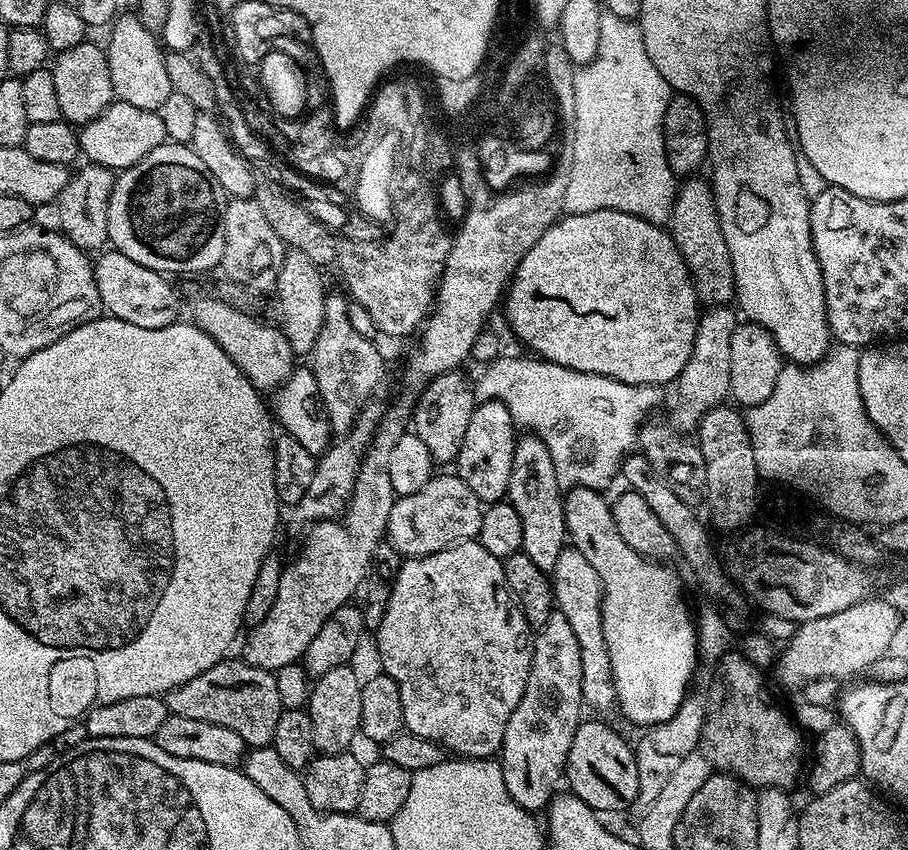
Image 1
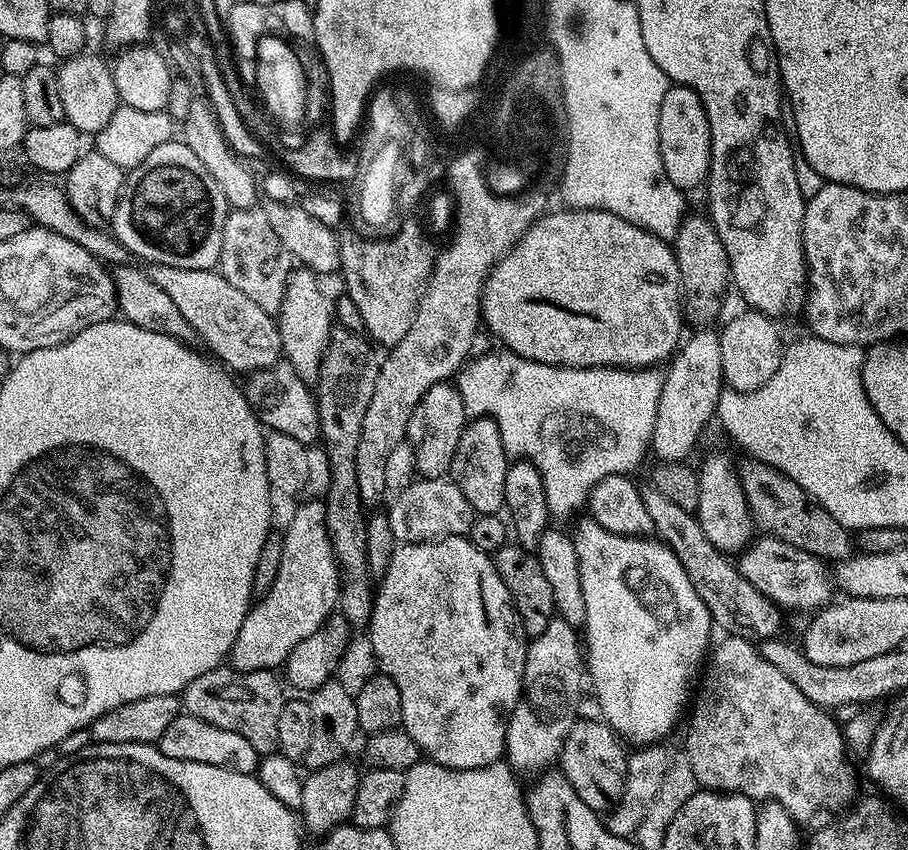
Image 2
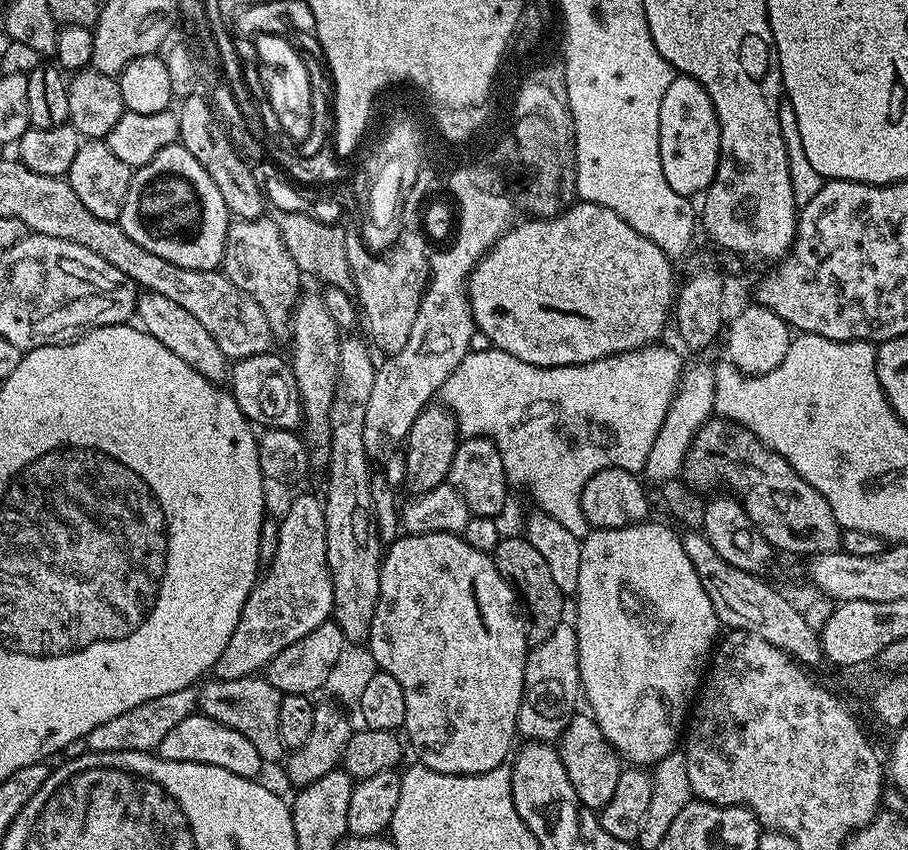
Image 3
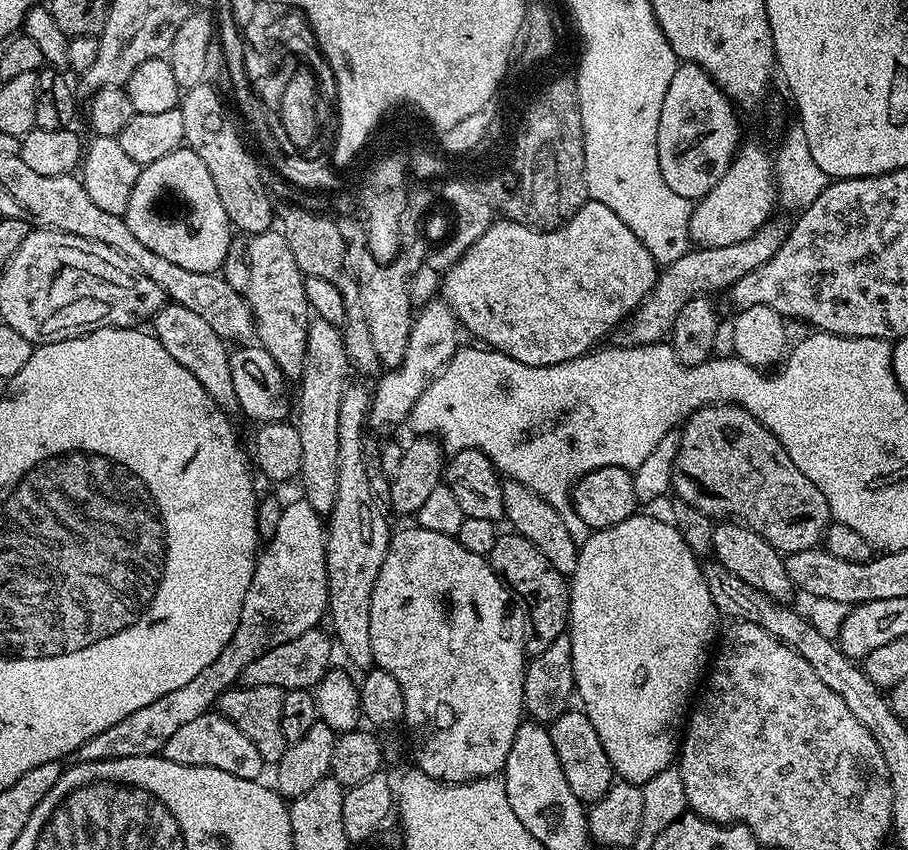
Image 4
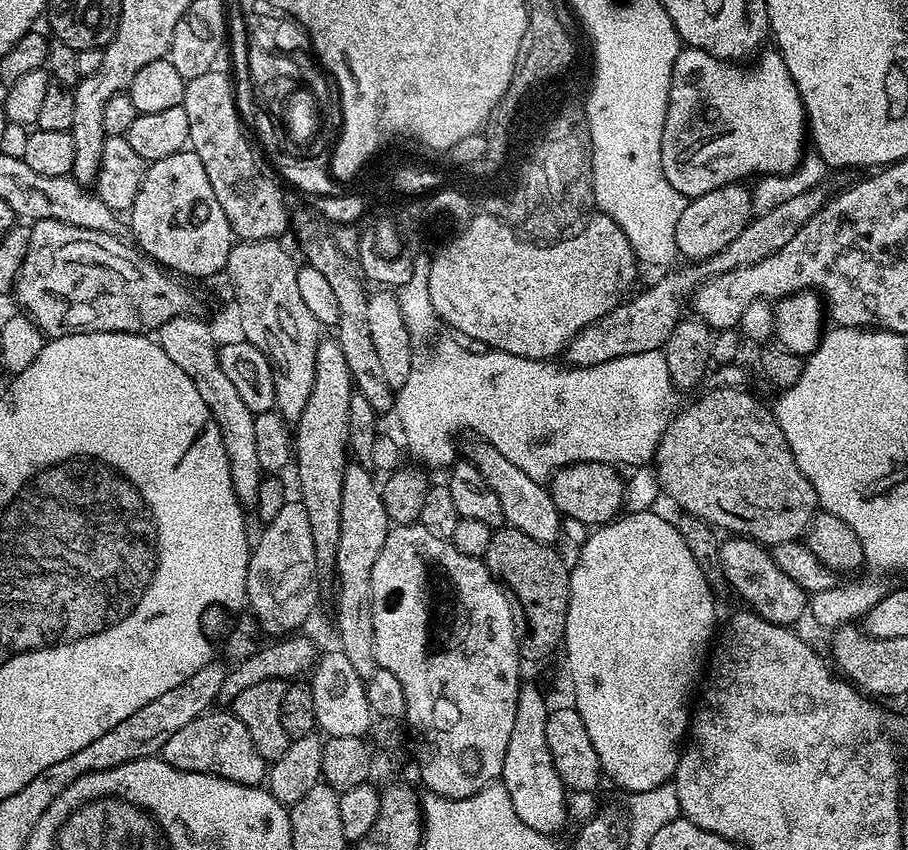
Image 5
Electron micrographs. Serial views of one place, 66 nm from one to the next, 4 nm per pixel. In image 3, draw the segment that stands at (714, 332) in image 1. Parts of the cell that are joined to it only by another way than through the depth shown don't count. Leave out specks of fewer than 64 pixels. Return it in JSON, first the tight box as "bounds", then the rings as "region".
{"bounds":[642,364,716,486],"region":[[[691,364],[685,367],[680,376],[680,385],[676,387],[674,398],[670,402],[670,410],[666,410],[662,430],[658,430],[658,438],[654,438],[654,446],[650,446],[650,454],[642,469],[642,476],[649,485],[661,486],[668,480],[675,480],[684,471],[684,459],[691,448],[701,427],[709,422],[716,407],[716,391],[714,390],[713,365]]]}

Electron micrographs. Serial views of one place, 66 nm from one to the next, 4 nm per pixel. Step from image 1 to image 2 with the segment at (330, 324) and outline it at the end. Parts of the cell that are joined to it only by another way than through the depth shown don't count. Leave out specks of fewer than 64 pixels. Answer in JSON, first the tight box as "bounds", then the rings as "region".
{"bounds":[314,327,380,626],"region":[[[333,327],[326,354],[322,358],[320,378],[314,388],[320,415],[320,440],[328,451],[328,480],[332,483],[328,488],[324,525],[328,528],[336,563],[340,566],[338,612],[353,626],[364,626],[371,620],[374,599],[374,581],[369,576],[367,566],[366,504],[360,499],[356,455],[362,434],[362,418],[366,418],[380,373],[380,360],[375,350],[361,333]]]}

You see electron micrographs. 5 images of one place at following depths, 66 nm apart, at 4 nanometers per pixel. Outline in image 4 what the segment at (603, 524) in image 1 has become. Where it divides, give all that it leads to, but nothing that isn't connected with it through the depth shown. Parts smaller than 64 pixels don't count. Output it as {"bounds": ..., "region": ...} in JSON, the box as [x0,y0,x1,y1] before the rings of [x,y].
{"bounds":[566,514,718,786],"region":[[[634,514],[622,522],[609,528],[593,531],[586,543],[579,545],[580,553],[576,568],[570,577],[568,589],[568,626],[566,635],[570,638],[570,654],[572,655],[572,673],[574,674],[575,695],[580,696],[582,711],[590,718],[590,726],[598,730],[598,739],[602,742],[602,750],[606,750],[606,758],[610,758],[612,771],[621,781],[643,786],[654,774],[673,767],[682,747],[682,733],[686,727],[686,717],[693,703],[692,691],[696,683],[701,683],[706,672],[706,665],[710,660],[708,647],[713,647],[718,636],[716,619],[718,613],[714,602],[710,598],[710,590],[704,581],[704,569],[698,557],[691,552],[691,548],[683,541],[682,534],[672,522],[667,519],[659,520],[656,516],[640,516]]]}

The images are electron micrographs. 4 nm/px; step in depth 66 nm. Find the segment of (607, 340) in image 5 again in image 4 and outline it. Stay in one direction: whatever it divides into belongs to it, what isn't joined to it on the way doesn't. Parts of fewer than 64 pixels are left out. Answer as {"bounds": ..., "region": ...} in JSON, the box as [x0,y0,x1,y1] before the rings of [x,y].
{"bounds":[614,214,793,348],"region":[[[784,214],[773,215],[750,238],[742,242],[734,242],[730,246],[718,246],[717,248],[693,247],[678,262],[670,262],[659,269],[656,285],[646,294],[646,298],[624,320],[619,328],[615,329],[614,340],[617,348],[633,348],[634,346],[646,346],[647,344],[661,343],[671,333],[674,326],[674,318],[695,296],[723,293],[732,288],[738,278],[750,274],[750,270],[758,270],[762,262],[770,262],[774,254],[778,254],[778,246],[786,242],[788,231],[792,228],[793,221]]]}

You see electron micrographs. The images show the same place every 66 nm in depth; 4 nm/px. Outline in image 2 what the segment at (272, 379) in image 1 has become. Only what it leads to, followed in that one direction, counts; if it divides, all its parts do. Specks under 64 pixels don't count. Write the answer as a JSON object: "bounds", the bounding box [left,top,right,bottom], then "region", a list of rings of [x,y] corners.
{"bounds":[146,264,282,374],"region":[[[148,264],[146,271],[155,285],[174,301],[174,306],[178,306],[182,318],[190,322],[193,333],[204,339],[203,347],[225,369],[251,374],[281,363],[282,342],[277,317],[262,310],[262,306],[242,294],[242,290],[230,286],[219,271],[211,268],[186,270],[182,266],[165,264]]]}

